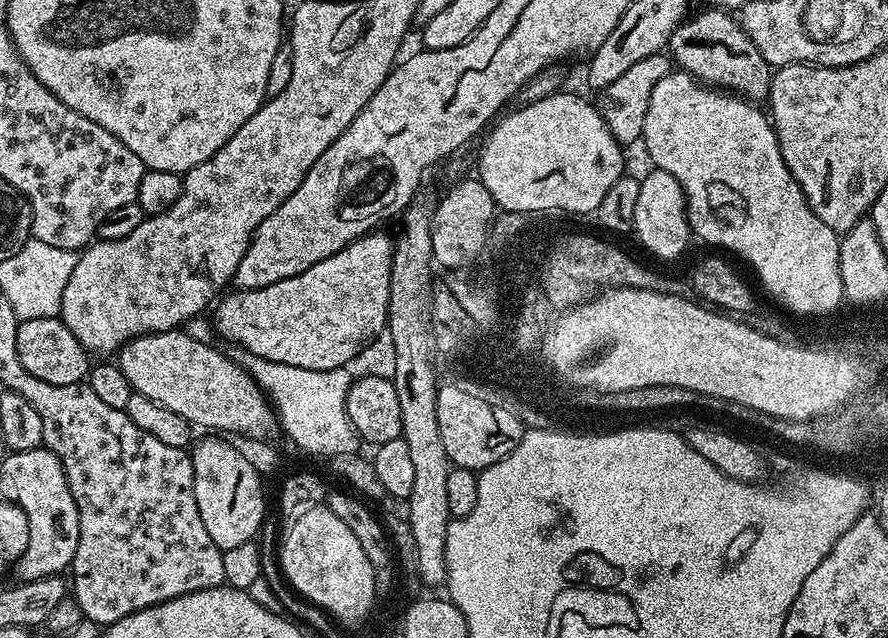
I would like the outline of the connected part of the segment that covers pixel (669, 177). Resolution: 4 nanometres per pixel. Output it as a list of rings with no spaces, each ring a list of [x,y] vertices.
[[[653,167],[652,172],[643,173],[638,203],[634,206],[632,232],[640,239],[640,244],[652,256],[660,260],[676,260],[688,248],[690,229],[688,226],[688,206],[684,202],[684,191],[678,186],[674,174]]]

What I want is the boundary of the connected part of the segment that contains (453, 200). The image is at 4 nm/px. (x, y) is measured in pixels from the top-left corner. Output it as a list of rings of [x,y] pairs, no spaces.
[[[480,179],[458,181],[444,197],[436,200],[436,213],[432,219],[433,261],[445,270],[467,269],[467,264],[481,255],[497,213],[490,190],[486,190]]]

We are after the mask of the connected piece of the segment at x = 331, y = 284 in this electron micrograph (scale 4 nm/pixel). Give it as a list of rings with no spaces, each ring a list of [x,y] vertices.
[[[375,232],[356,237],[342,250],[315,263],[302,274],[286,278],[282,282],[274,282],[270,286],[229,291],[215,305],[215,335],[225,336],[229,345],[245,348],[250,354],[266,358],[270,362],[327,372],[343,368],[350,358],[387,327],[394,242],[390,236],[388,238]]]

